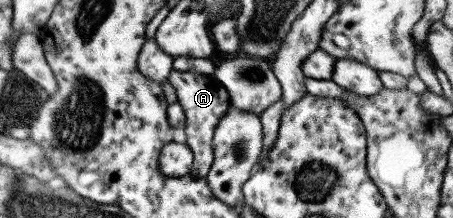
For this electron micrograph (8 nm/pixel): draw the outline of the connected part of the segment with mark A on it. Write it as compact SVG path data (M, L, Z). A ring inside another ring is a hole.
M175 71L168 75L168 84L175 90L176 102L181 106L184 113L185 144L192 151L193 163L190 173L195 178L205 178L210 168L212 154L212 133L219 118L227 111L229 106L228 94L213 75L187 73Z

